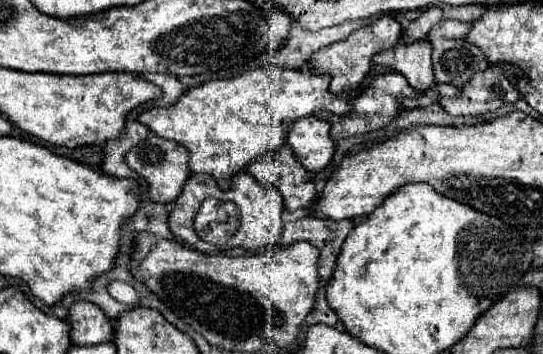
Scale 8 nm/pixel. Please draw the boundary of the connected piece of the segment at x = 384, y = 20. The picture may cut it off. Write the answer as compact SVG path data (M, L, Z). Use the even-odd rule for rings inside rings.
M381 16L379 20L375 20L373 24L365 26L365 28L359 28L355 30L347 40L343 42L335 42L331 46L325 46L321 48L321 52L317 52L311 60L313 64L313 70L317 74L329 74L331 76L331 84L329 84L329 90L333 94L353 94L359 90L363 78L371 72L371 66L373 66L373 56L387 50L387 48L393 48L399 38L401 38L401 24L393 18L393 16Z

